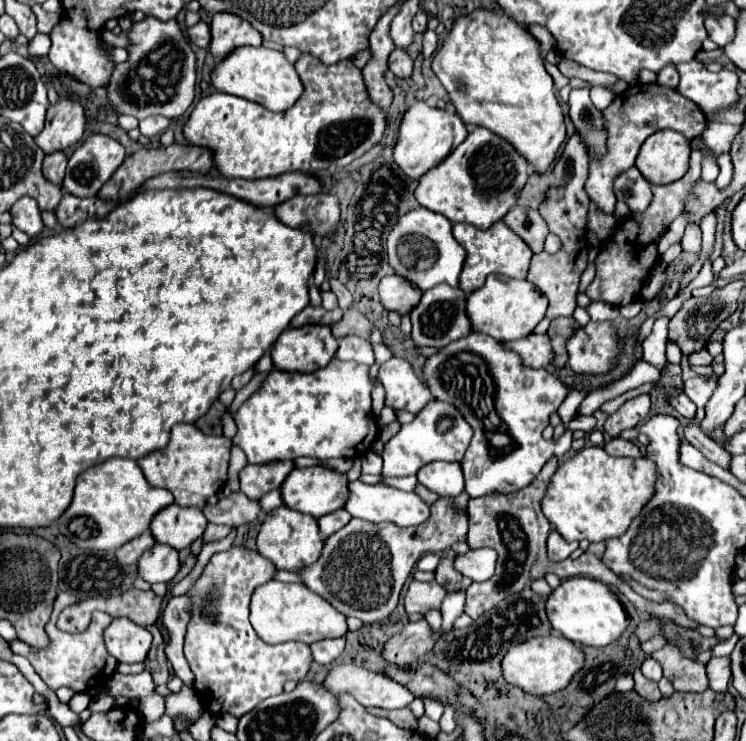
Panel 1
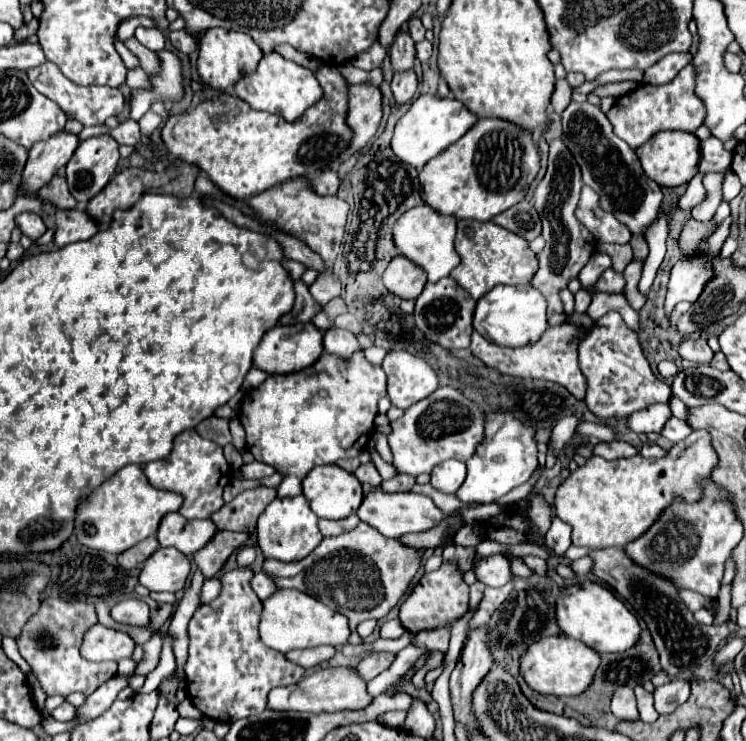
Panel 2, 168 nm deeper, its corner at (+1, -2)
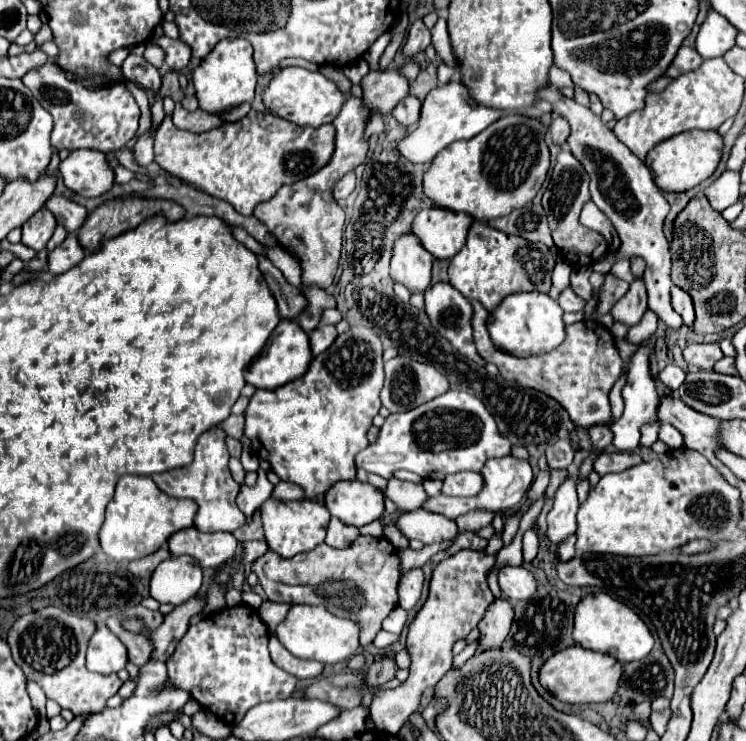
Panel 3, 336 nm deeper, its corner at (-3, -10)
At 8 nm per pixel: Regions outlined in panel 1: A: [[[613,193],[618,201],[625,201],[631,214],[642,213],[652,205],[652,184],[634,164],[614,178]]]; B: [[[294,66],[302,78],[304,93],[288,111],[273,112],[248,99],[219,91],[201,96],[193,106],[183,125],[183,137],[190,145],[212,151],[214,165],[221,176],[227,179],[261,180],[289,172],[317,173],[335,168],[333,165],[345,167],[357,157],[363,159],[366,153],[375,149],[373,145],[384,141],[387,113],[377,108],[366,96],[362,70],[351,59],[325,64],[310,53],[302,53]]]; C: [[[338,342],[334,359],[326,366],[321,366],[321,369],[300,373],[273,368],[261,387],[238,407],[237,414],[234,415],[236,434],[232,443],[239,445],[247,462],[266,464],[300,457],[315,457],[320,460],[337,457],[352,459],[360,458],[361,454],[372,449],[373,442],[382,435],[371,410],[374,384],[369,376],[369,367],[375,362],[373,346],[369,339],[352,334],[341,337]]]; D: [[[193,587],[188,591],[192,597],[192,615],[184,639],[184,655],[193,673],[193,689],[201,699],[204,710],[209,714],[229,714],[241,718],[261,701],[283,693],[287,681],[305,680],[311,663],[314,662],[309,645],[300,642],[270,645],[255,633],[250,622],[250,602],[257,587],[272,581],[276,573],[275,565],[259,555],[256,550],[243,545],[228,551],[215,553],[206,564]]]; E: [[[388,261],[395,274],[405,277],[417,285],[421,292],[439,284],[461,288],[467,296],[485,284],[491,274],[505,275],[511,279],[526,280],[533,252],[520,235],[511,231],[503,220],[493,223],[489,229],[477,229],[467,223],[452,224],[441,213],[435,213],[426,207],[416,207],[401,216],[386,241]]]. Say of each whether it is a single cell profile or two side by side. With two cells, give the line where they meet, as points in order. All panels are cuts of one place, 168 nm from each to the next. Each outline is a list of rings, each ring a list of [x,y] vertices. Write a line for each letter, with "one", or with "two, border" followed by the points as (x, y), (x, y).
A: one
B: one
C: two, border (334, 358), (343, 361), (355, 361), (369, 366)
D: one
E: two, border (452, 224), (451, 232), (466, 252), (458, 276), (458, 286)

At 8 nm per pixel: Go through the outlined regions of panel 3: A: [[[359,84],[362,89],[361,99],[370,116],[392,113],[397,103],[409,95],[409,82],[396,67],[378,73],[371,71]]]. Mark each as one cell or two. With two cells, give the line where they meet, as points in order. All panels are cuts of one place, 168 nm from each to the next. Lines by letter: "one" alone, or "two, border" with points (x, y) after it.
A: one

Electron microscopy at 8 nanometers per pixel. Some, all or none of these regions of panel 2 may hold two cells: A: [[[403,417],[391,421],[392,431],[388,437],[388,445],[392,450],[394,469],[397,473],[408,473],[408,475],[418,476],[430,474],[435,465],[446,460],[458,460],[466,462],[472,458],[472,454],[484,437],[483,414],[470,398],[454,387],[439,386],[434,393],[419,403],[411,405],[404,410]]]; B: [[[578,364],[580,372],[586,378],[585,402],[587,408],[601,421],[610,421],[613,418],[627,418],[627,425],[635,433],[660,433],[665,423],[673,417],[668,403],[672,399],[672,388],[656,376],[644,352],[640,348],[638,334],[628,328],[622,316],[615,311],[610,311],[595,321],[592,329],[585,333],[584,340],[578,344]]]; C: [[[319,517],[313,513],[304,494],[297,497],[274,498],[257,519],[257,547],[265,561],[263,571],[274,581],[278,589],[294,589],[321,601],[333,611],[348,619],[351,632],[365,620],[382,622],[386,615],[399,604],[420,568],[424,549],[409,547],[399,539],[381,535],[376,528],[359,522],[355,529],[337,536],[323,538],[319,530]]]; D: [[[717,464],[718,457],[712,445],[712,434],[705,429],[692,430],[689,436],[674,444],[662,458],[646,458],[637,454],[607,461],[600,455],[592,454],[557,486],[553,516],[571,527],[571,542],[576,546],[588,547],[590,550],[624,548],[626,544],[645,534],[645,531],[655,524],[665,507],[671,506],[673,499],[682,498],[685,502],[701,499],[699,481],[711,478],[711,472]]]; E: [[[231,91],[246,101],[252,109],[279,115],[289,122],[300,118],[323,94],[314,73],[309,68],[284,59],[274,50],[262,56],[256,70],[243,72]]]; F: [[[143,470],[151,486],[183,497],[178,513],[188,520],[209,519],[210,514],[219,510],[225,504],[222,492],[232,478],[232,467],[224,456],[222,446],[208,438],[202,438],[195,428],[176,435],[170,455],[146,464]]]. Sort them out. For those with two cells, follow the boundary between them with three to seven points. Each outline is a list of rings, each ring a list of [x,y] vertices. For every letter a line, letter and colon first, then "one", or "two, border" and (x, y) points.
A: one
B: two, border (668, 405), (656, 402), (631, 412), (627, 416)
C: two, border (322, 537), (313, 549), (299, 560), (292, 562), (277, 561), (275, 559), (265, 560)
D: one
E: one
F: one

